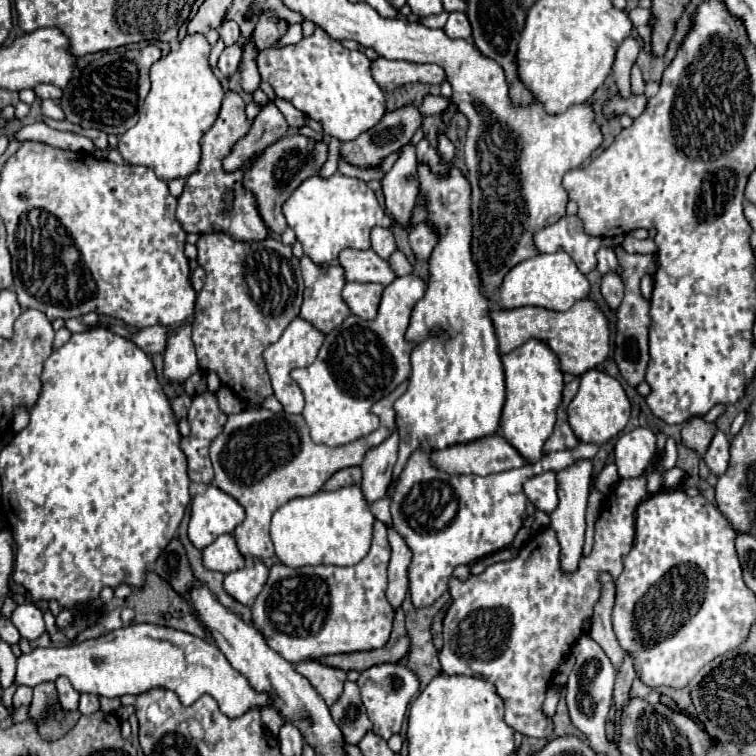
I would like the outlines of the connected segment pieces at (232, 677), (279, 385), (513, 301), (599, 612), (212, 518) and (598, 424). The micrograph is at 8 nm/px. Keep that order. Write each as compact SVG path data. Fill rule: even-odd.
M133 623L69 647L35 647L29 655L17 659L15 681L19 685L35 687L45 681L57 681L57 677L67 677L79 693L93 693L99 697L139 695L153 687L165 687L175 691L183 705L191 705L207 693L219 703L221 713L231 719L251 709L273 705L273 695L255 691L247 677L229 665L217 645L191 633L153 623Z
M297 317L289 323L289 327L283 331L281 339L273 345L269 345L263 353L265 357L265 363L267 363L267 371L269 371L269 377L271 377L271 385L273 385L273 391L275 391L275 397L281 401L283 409L287 413L293 413L293 415L299 415L303 411L303 393L299 389L299 385L291 379L291 371L295 367L305 367L305 365L311 365L321 349L325 341L325 333L319 331L317 327L313 327L309 321Z
M537 253L521 263L517 263L505 277L499 287L499 307L501 309L515 309L525 305L545 307L553 311L565 311L575 301L585 299L589 295L589 281L587 277L575 267L573 259L567 253L553 253L543 255Z
M607 573L601 575L601 583L603 583L603 595L601 595L601 601L597 603L595 613L593 613L595 621L589 629L589 635L607 653L607 657L611 659L615 671L619 671L621 665L623 665L625 651L619 645L619 641L615 637L615 631L611 627L611 609L613 609L613 601L615 601L615 585L613 585L613 581Z
M209 485L205 495L193 497L189 539L197 549L205 549L219 535L231 533L245 519L245 509L219 487Z
M585 371L581 375L579 381L579 389L577 395L573 397L573 401L567 407L567 415L569 415L569 425L575 431L575 435L579 437L579 441L585 443L607 443L611 437L615 437L617 433L623 431L623 427L629 421L629 413L631 413L631 403L621 387L621 383L603 373L603 371Z

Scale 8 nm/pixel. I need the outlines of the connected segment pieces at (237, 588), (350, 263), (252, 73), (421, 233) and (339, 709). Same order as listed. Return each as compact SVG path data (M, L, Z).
M257 561L253 565L247 565L239 571L227 573L225 575L225 591L237 599L239 603L251 607L257 593L263 589L265 581L267 581L269 569L265 567L263 561Z
M343 249L339 253L339 265L345 269L347 281L373 281L381 285L389 285L395 279L395 273L391 271L389 263L371 249L359 251L359 249Z
M251 43L251 47L245 47L243 51L243 89L249 93L253 93L261 81L257 65L255 65L255 57L257 57L257 51Z
M419 223L409 231L409 245L413 249L415 259L427 261L429 253L433 251L433 245L437 243L437 235L429 229L427 223Z
M347 681L341 697L329 707L329 711L343 737L353 745L357 745L363 739L363 735L371 729L371 721L365 713L357 683Z

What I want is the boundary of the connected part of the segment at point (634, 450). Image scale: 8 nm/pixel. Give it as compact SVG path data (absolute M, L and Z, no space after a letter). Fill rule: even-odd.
M637 427L631 433L623 433L617 443L615 443L615 465L619 469L621 477L637 477L645 471L645 467L649 465L653 453L655 453L655 433L647 427Z

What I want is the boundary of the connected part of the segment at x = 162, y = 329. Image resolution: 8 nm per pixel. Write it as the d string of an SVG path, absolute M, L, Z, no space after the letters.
M153 325L153 327L145 327L145 329L139 329L131 341L143 349L147 355L153 355L153 353L163 353L165 347L167 347L167 327L165 325Z

